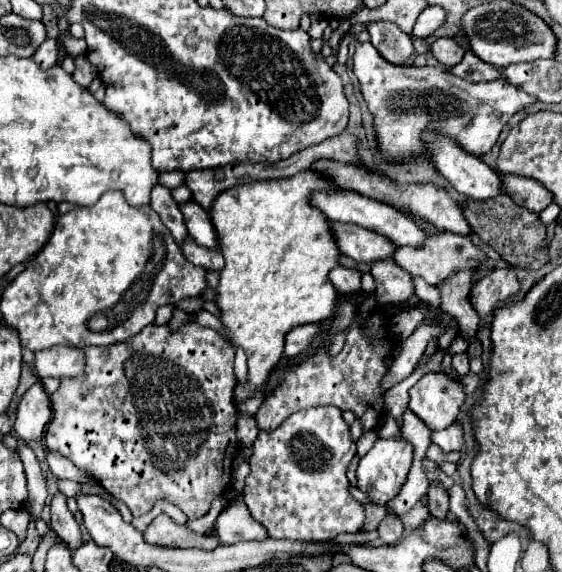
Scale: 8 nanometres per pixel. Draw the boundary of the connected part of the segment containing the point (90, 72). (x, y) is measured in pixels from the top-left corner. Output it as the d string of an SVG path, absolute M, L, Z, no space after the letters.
M84 54L74 56L74 64L76 64L76 70L72 72L72 78L78 84L82 84L84 88L88 88L92 84L92 80L96 78L96 66L92 66Z

